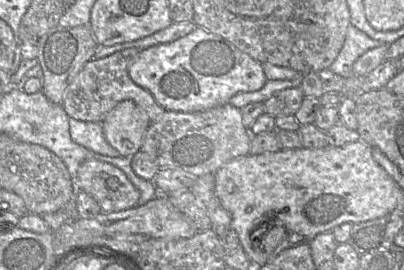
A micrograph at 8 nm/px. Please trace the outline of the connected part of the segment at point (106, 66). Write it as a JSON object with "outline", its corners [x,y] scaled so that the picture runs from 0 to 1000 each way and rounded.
{"outline":[[[314,178],[215,230],[163,333],[156,370],[163,422],[188,444],[250,456],[260,426],[304,370],[327,370],[366,422],[374,448],[408,415],[366,333],[334,311],[319,285],[317,248],[347,189],[339,178]]]}

